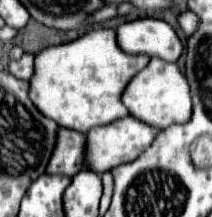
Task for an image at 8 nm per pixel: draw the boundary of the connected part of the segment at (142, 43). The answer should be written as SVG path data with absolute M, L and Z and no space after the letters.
M136 19L118 27L118 45L132 55L150 55L164 61L178 61L182 55L182 41L176 31L160 19Z

